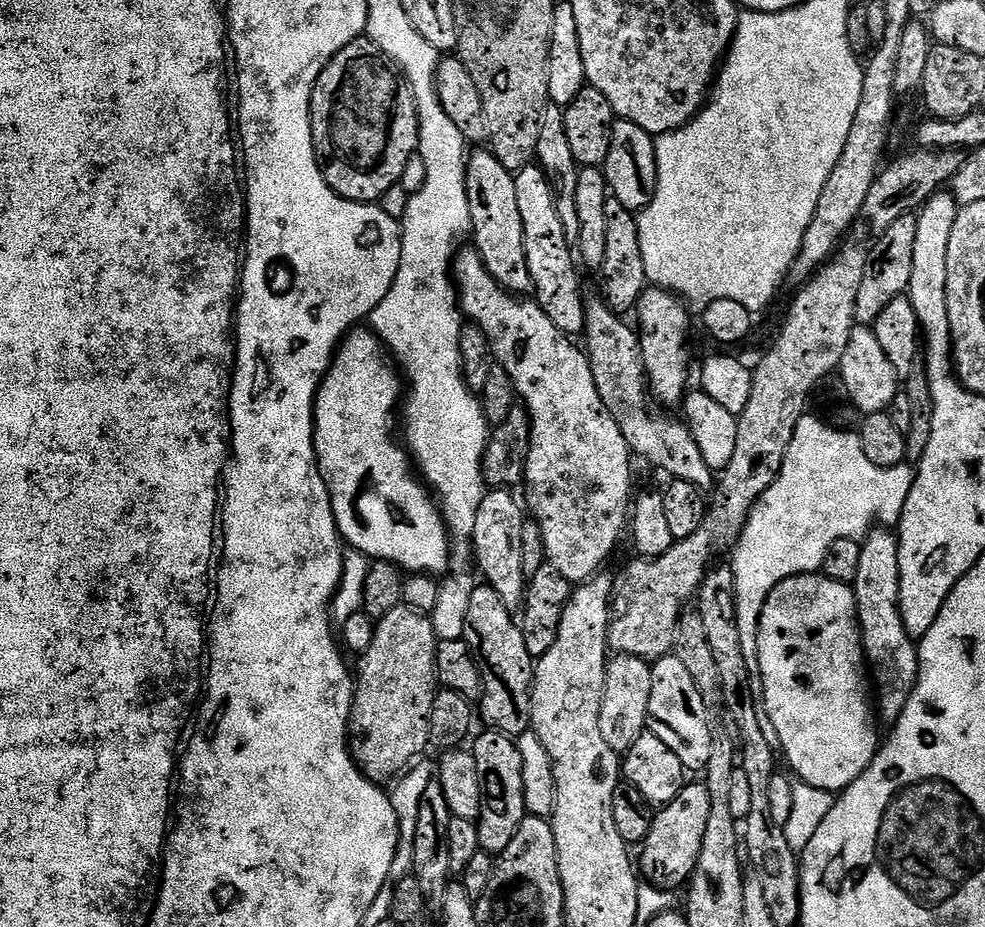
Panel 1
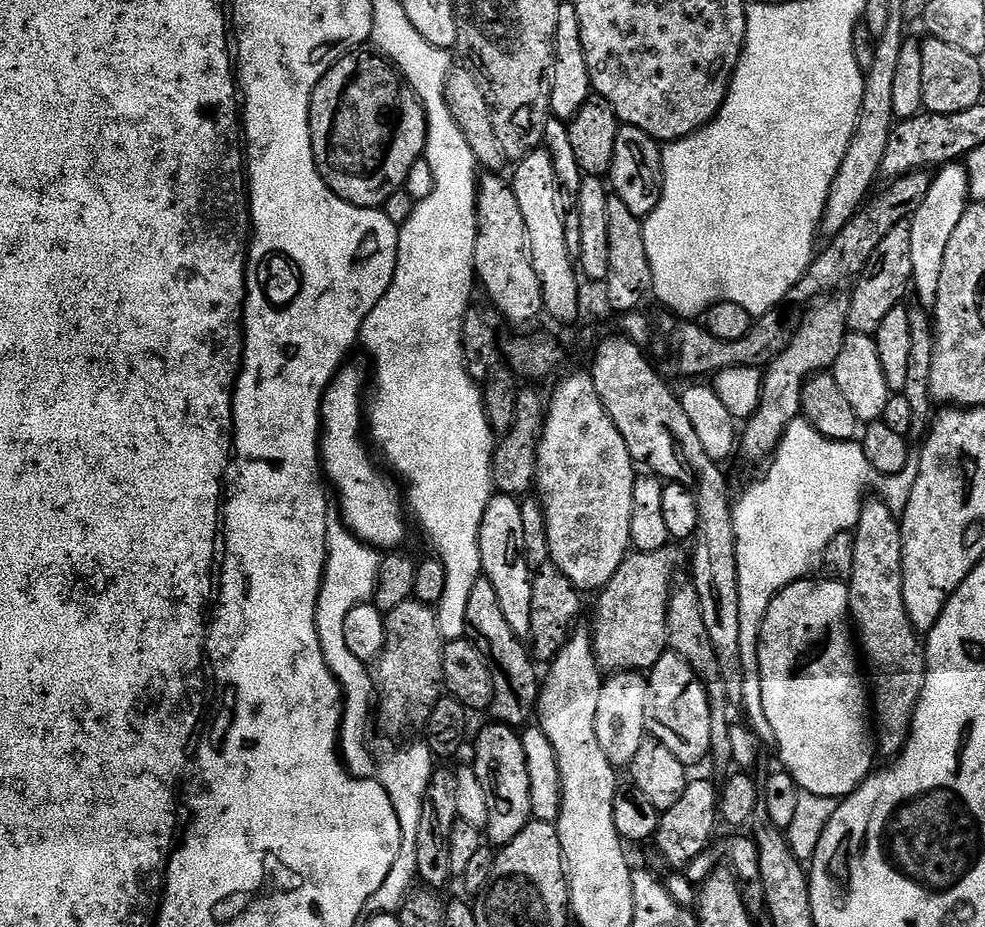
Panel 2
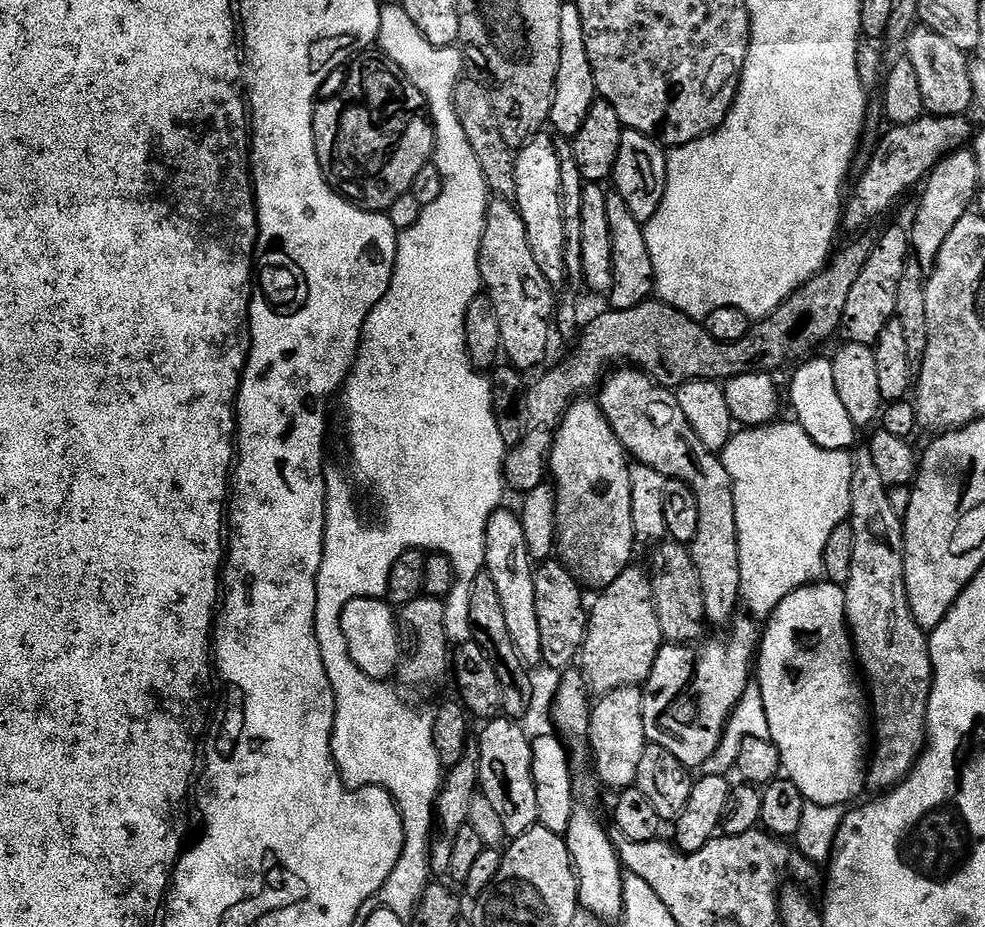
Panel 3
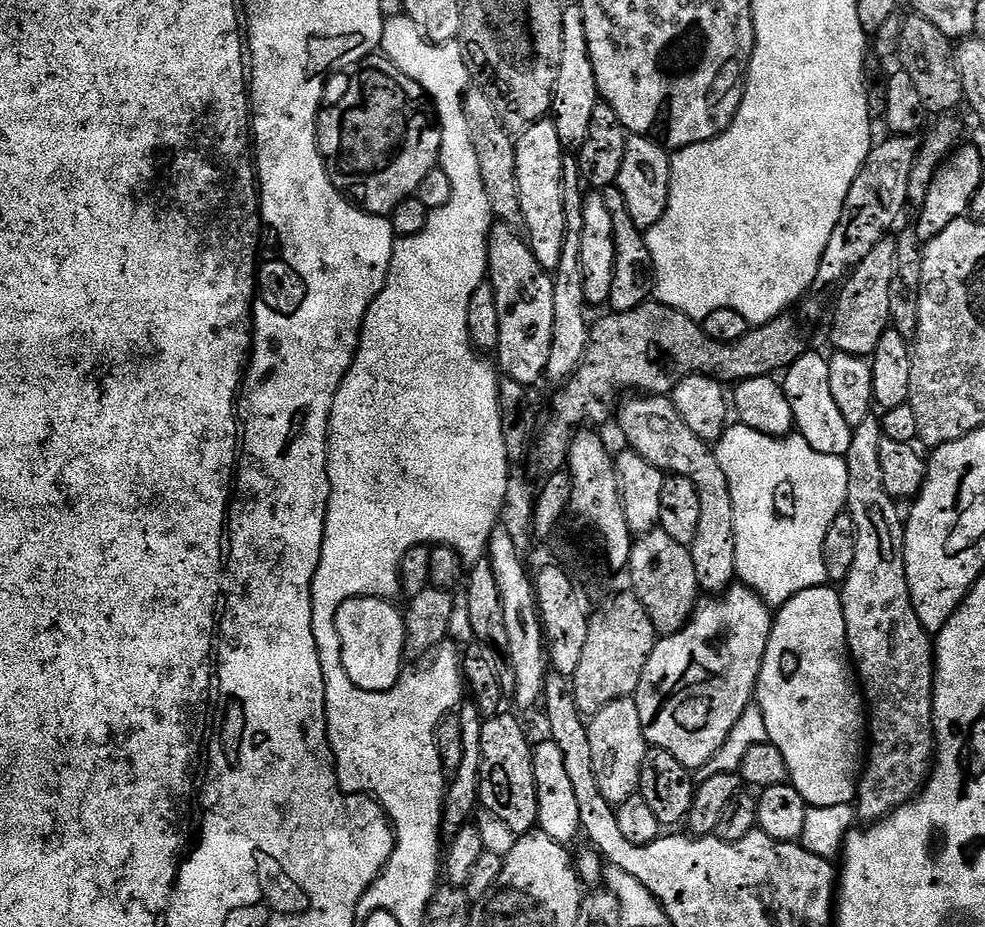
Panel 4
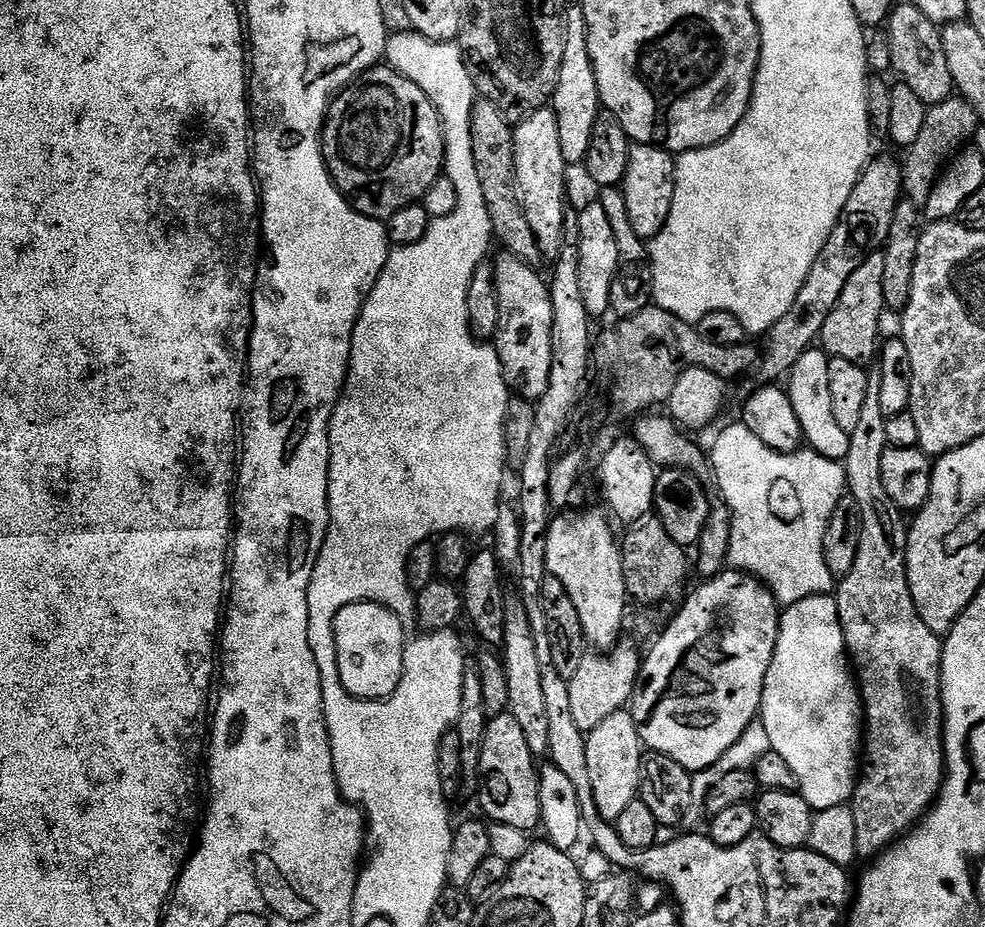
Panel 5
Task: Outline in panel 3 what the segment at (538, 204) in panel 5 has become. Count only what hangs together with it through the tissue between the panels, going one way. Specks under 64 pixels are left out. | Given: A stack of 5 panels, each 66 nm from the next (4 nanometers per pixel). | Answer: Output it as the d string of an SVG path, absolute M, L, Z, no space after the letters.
M551 135L533 136L527 144L516 152L516 195L514 203L520 212L522 222L526 222L526 238L530 238L530 250L538 270L546 274L546 282L554 286L563 285L566 280L564 270L564 247L566 246L566 226L562 214L562 166L558 166L556 140Z

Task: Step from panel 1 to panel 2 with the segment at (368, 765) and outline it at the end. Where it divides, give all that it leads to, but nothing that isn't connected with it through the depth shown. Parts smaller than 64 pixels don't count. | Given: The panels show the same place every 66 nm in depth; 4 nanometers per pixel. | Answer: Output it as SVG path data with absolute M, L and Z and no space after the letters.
M415 598L387 612L384 628L384 649L374 664L378 716L390 731L408 732L415 724L427 725L434 706L445 695L442 654L446 641L438 626L435 607Z

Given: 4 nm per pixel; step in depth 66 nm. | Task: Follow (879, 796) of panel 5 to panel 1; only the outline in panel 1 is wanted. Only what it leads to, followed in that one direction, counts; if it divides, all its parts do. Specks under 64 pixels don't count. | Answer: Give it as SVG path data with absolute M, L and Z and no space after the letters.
M884 526L873 527L864 537L858 566L856 617L860 623L860 641L864 644L864 658L870 676L876 679L874 704L881 721L895 722L904 710L916 683L920 681L920 653L917 641L906 630L900 609L900 542L895 531Z

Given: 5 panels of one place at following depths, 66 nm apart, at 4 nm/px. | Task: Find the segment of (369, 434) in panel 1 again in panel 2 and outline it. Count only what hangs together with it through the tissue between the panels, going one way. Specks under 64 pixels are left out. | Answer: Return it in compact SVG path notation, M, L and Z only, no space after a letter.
M341 367L324 393L324 402L320 405L320 419L322 421L322 439L320 441L320 458L322 472L327 483L340 495L339 515L344 525L352 531L359 540L371 544L377 550L392 550L404 540L404 516L406 517L406 504L402 499L402 488L399 483L379 463L372 461L368 453L369 445L366 436L360 433L362 428L362 404L360 408L360 391L364 388L364 376L356 368Z

